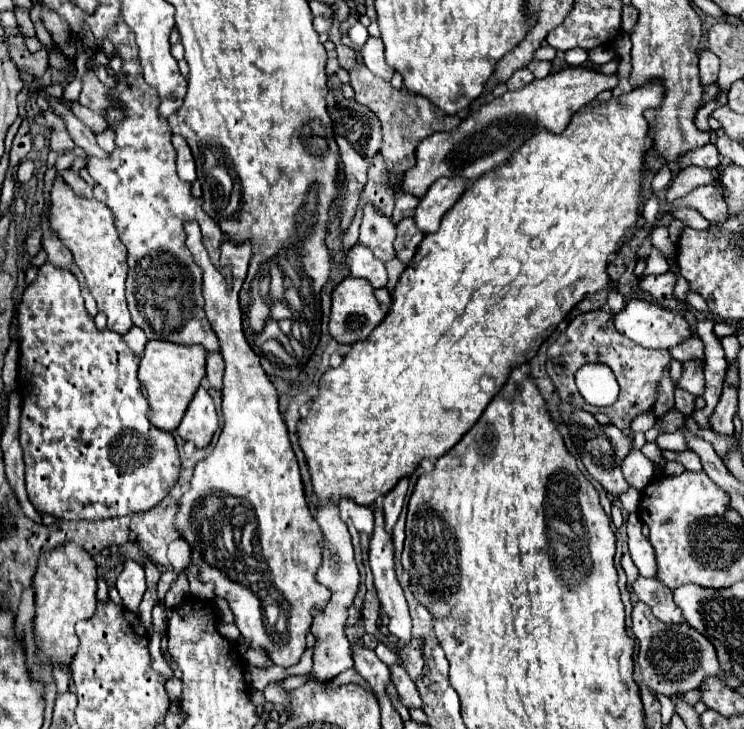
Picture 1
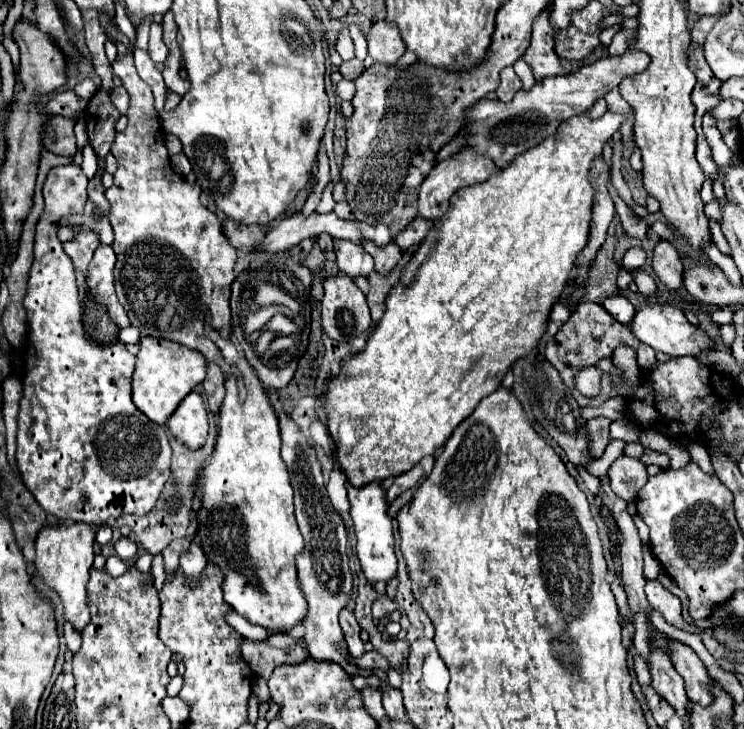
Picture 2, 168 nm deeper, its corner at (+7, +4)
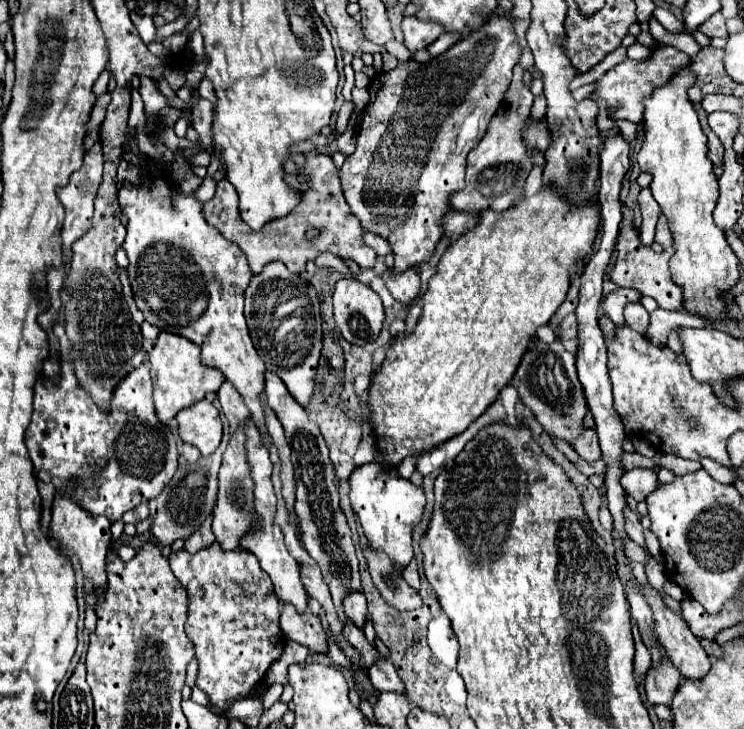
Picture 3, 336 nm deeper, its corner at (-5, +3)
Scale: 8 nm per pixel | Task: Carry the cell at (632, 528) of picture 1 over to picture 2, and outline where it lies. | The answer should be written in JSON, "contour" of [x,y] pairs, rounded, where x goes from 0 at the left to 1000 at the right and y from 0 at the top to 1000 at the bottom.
{"contour":[[[868,746],[863,754],[866,754],[866,790],[868,790],[871,796],[882,796],[884,787],[887,787],[887,774],[884,774],[884,768],[876,763],[871,746]]]}

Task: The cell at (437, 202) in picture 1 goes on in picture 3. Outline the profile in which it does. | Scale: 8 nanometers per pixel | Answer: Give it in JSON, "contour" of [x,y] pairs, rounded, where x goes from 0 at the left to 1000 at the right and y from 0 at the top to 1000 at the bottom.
{"contour":[[[694,89],[691,108],[688,108],[685,122],[677,130],[675,147],[661,160],[659,174],[656,174],[653,185],[648,188],[648,193],[642,196],[642,202],[637,202],[629,210],[626,254],[624,254],[624,259],[605,267],[608,289],[626,289],[626,292],[637,292],[645,287],[677,289],[677,287],[683,287],[683,281],[691,281],[702,270],[707,243],[715,232],[715,224],[712,224],[710,207],[704,204],[704,196],[699,193],[699,177],[702,177],[707,160],[712,158],[715,139],[718,139],[718,130],[704,117],[704,95],[702,95],[702,89]]]}

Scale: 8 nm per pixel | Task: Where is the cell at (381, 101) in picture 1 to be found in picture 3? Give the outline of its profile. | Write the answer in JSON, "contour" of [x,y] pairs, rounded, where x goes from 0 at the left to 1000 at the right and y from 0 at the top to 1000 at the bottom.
{"contour":[[[669,12],[661,26],[642,43],[632,45],[626,53],[616,56],[613,62],[608,62],[599,73],[589,75],[589,78],[581,78],[575,81],[573,86],[562,86],[562,84],[538,84],[527,97],[513,97],[508,100],[495,125],[497,125],[497,141],[492,144],[489,150],[489,163],[487,163],[487,174],[481,180],[481,202],[476,207],[476,213],[465,215],[460,232],[457,232],[457,248],[460,248],[460,262],[462,262],[462,270],[465,270],[465,278],[470,281],[473,292],[484,300],[489,317],[500,317],[505,322],[513,322],[527,344],[530,344],[530,353],[532,353],[532,361],[530,361],[530,369],[548,369],[548,364],[567,364],[570,358],[578,355],[589,328],[594,325],[591,320],[591,298],[602,289],[602,267],[610,265],[613,259],[618,259],[618,254],[624,254],[624,221],[626,221],[626,213],[632,204],[637,204],[645,191],[651,188],[653,177],[656,177],[656,169],[659,169],[659,160],[667,155],[667,150],[672,147],[672,139],[677,136],[677,128],[683,125],[683,117],[688,111],[688,92],[699,84],[699,75],[702,75],[702,64],[696,62],[696,51],[694,51],[694,43],[691,43],[691,21],[688,15],[677,15],[677,12]]]}

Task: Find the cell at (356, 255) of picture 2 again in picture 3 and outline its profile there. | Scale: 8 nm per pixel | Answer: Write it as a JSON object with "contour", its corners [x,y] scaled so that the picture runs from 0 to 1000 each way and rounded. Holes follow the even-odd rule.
{"contour":[[[417,207],[411,213],[411,229],[403,235],[411,243],[411,248],[417,248],[417,257],[409,262],[403,281],[398,287],[392,287],[392,292],[387,292],[387,298],[379,298],[376,303],[363,303],[349,317],[339,317],[333,309],[328,309],[328,303],[320,292],[320,270],[317,270],[312,251],[298,246],[290,254],[290,267],[280,278],[274,278],[277,303],[282,309],[288,309],[290,314],[296,314],[296,320],[306,331],[317,333],[328,344],[339,374],[349,374],[352,366],[366,358],[379,358],[392,374],[406,374],[411,366],[411,358],[425,355],[435,344],[444,344],[460,355],[473,355],[484,364],[484,369],[500,369],[505,361],[505,347],[503,347],[503,342],[495,342],[487,331],[487,320],[489,320],[487,309],[470,292],[468,278],[462,276],[454,235],[446,224],[446,215],[425,213],[422,207]],[[417,311],[430,314],[430,322],[422,331],[409,328],[409,320]]]}

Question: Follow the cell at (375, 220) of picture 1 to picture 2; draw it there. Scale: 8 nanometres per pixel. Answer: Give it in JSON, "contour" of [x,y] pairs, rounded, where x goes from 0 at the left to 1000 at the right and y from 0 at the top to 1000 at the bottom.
{"contour":[[[495,329],[495,332],[489,332],[489,343],[503,354],[503,373],[511,379],[522,379],[540,354],[540,343],[532,335],[508,340],[503,332]]]}

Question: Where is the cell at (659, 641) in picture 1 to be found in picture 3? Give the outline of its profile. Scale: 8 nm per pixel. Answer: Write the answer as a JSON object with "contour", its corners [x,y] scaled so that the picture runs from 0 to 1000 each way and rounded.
{"contour":[[[844,698],[844,704],[841,704],[841,728],[844,728],[844,737],[847,737],[855,748],[860,748],[863,753],[868,753],[863,720],[860,720],[860,706],[858,706],[858,704],[849,704],[847,698]]]}

